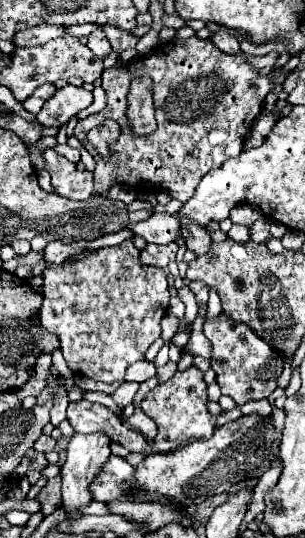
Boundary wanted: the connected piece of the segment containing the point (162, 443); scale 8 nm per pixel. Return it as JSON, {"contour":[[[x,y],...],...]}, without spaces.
{"contour":[[[194,365],[188,367],[186,371],[176,371],[166,383],[152,389],[144,397],[142,409],[158,425],[158,435],[152,441],[154,449],[160,453],[168,453],[168,451],[182,447],[190,439],[212,437],[214,427],[216,427],[216,417],[208,413],[206,401],[208,401],[208,397],[206,397],[204,373]]]}

